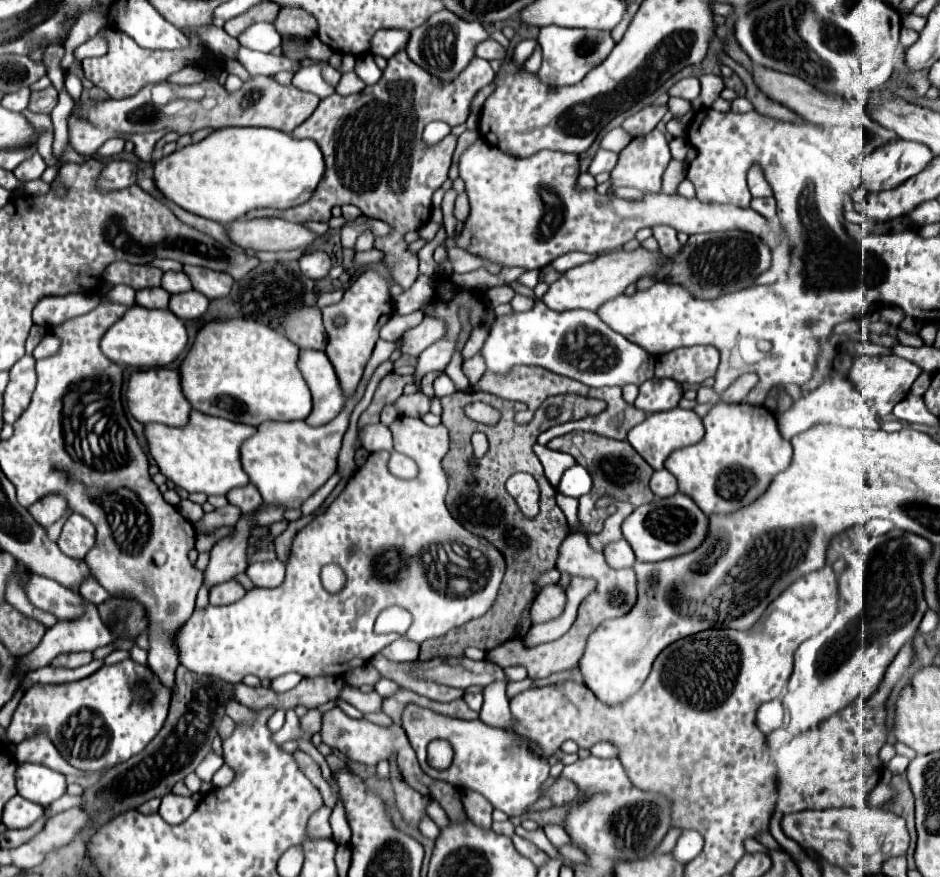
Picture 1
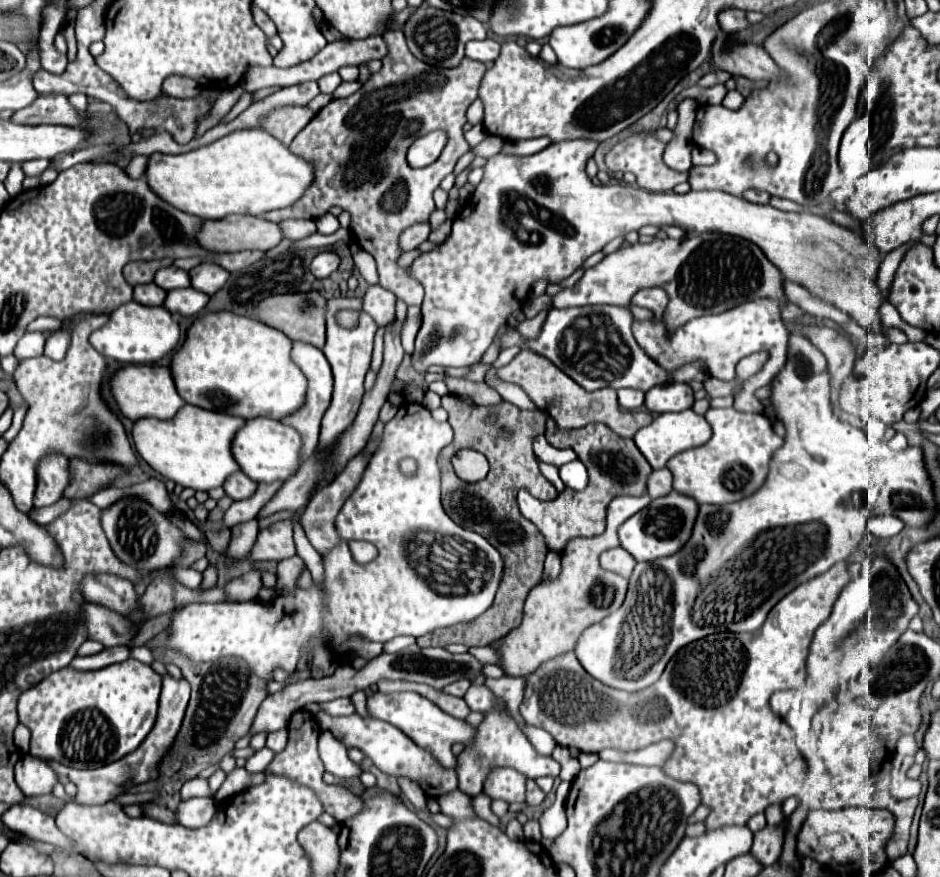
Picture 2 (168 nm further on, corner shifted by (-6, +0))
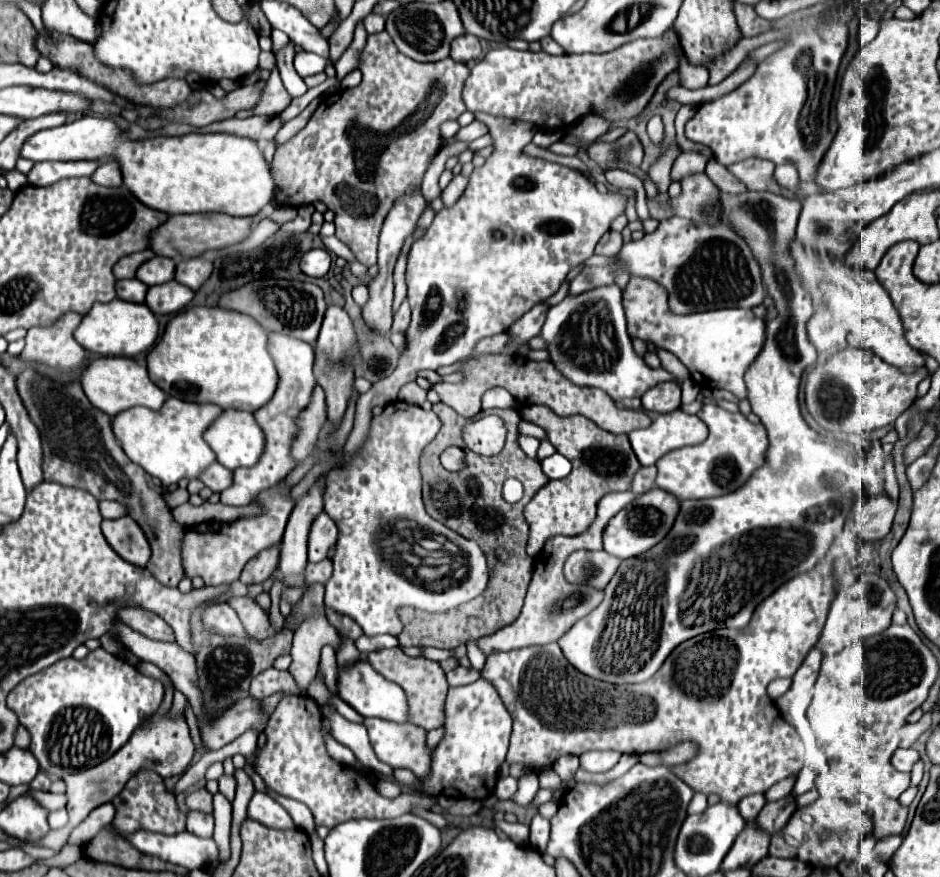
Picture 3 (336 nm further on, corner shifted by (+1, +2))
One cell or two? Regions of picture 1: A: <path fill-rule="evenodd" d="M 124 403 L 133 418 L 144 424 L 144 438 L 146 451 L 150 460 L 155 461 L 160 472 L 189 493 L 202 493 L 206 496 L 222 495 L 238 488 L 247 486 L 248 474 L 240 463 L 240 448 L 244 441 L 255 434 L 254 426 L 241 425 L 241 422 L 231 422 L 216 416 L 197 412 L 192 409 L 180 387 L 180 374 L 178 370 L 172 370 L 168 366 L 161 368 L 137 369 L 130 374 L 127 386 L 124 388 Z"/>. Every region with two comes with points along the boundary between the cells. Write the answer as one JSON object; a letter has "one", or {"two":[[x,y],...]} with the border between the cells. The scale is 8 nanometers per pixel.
{"A":{"two":[[193,409],[189,413],[187,422],[181,426],[158,422],[151,422],[145,425]]}}

